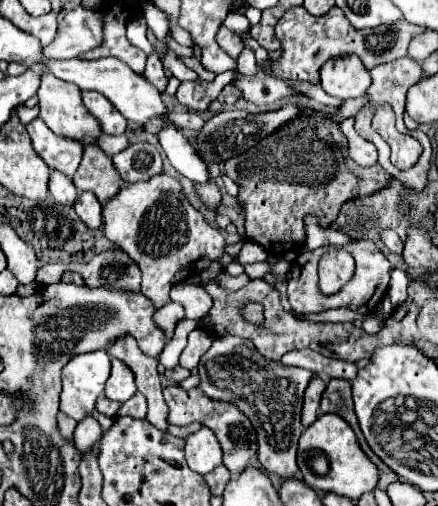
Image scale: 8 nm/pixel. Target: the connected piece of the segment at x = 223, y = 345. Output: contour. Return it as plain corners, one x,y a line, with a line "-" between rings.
223,336
215,338
211,348
201,356
199,362
201,390
213,398
223,402
233,402
257,430
259,440
259,462
269,474
277,474
281,478
293,478
297,468
297,442
303,432
301,426
301,406
303,392
315,372
283,366
281,362
265,360
251,340
243,340
239,336

